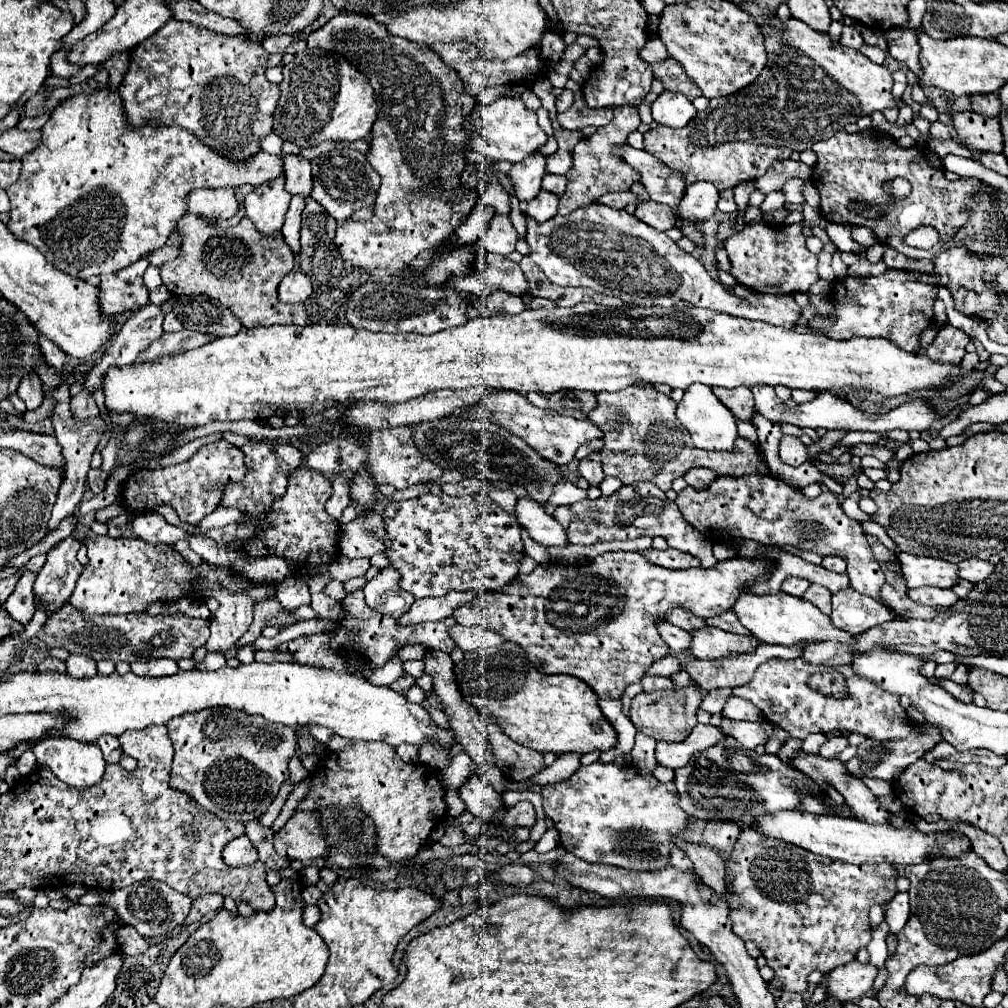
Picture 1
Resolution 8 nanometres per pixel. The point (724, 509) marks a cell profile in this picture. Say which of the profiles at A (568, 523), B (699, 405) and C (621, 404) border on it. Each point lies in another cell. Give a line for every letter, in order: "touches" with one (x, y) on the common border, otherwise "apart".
A: touches (690, 524)
B: apart
C: touches (744, 475)

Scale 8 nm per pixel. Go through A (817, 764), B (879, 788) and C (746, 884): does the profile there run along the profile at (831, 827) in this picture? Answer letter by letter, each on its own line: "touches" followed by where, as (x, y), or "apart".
A: touches (869, 822)
B: apart
C: touches (818, 854)

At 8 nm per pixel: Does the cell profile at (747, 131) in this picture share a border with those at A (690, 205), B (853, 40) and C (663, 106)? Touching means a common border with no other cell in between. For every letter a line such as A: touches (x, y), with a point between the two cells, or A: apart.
A: touches (705, 181)
B: touches (849, 47)
C: touches (678, 127)

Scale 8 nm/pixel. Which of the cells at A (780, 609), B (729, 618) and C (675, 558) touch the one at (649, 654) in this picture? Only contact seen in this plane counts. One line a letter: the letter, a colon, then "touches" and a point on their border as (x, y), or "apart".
A: touches (735, 599)
B: touches (717, 614)
C: touches (664, 566)

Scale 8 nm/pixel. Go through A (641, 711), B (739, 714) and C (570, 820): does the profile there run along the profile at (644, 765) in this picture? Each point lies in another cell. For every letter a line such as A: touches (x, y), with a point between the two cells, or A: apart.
A: touches (648, 735)
B: apart
C: touches (640, 771)

